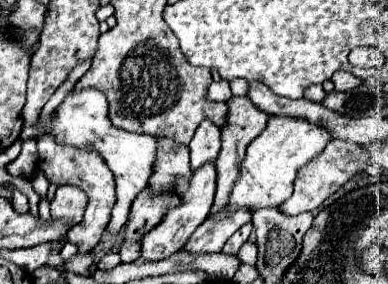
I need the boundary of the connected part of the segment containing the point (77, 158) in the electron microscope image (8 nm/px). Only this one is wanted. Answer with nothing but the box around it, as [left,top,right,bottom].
[38,136,116,254]

